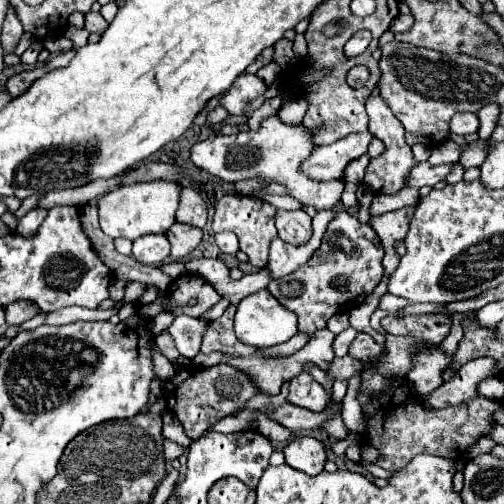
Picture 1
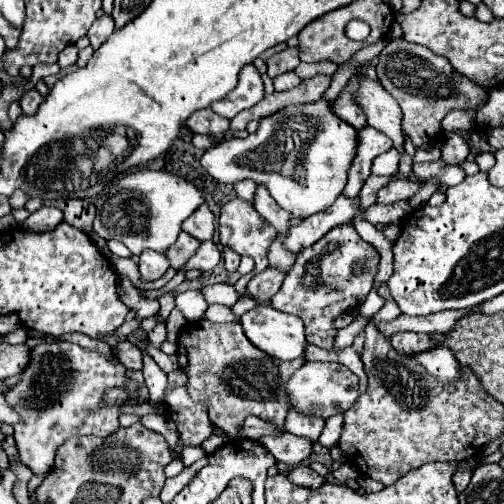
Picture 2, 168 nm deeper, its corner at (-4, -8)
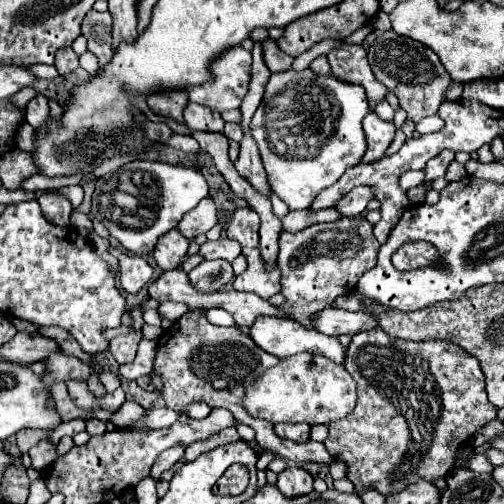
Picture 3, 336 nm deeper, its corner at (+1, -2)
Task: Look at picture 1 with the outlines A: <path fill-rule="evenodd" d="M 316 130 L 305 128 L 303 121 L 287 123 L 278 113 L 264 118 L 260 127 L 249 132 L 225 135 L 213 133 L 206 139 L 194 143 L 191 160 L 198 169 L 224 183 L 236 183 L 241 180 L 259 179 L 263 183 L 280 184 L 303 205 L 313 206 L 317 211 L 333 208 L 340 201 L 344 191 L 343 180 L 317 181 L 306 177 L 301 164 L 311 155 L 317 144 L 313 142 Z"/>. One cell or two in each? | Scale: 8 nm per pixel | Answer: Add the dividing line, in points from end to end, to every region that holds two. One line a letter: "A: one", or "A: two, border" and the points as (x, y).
A: one

